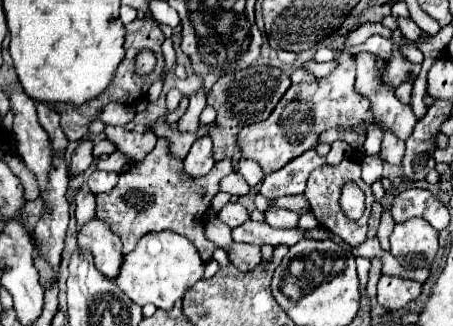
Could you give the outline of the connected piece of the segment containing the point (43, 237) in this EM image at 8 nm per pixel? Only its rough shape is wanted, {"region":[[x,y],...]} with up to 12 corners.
{"region":[[37,101],[53,161],[45,213],[35,237],[39,253],[59,269],[69,223],[67,137],[59,115]]}

